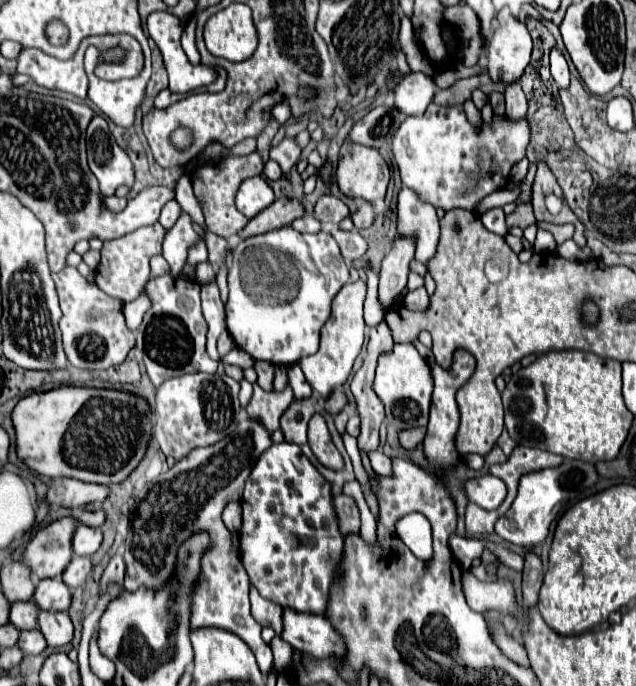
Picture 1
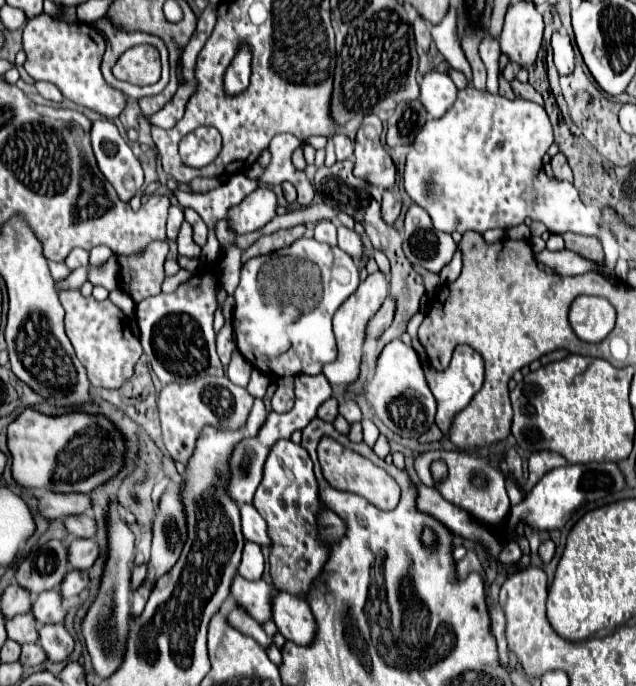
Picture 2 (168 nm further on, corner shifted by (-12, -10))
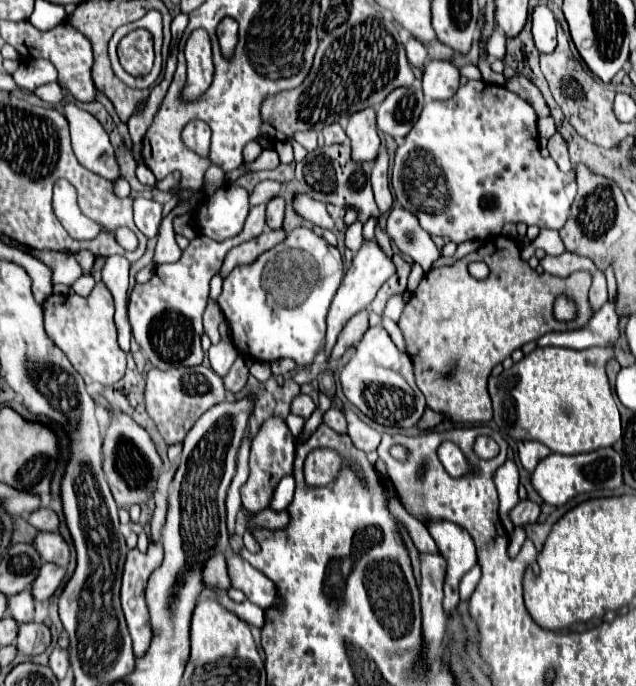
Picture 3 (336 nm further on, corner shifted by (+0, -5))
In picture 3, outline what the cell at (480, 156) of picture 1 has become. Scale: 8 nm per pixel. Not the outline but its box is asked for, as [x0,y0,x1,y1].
[392,81,577,243]

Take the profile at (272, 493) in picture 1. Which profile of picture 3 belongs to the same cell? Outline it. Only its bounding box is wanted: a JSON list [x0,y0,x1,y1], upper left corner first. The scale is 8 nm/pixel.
[242,417,294,513]

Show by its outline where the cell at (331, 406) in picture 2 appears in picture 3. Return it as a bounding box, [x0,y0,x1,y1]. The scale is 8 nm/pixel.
[290,393,314,419]

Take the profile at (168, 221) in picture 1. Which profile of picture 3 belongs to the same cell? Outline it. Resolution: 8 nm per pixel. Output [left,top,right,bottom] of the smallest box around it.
[132,197,162,237]

